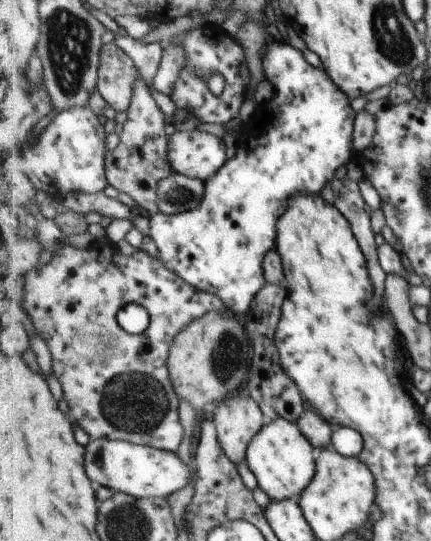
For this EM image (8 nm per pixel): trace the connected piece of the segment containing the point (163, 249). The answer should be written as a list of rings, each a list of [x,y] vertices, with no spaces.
[[[274,41],[272,44],[268,44],[269,51],[268,54],[263,58],[263,65],[265,68],[265,73],[268,82],[272,84],[274,88],[274,97],[272,98],[272,104],[270,108],[276,112],[276,120],[278,120],[278,128],[272,128],[268,132],[268,142],[244,142],[244,148],[240,144],[239,138],[237,137],[236,142],[236,154],[229,160],[227,164],[219,170],[210,180],[205,181],[206,190],[204,191],[203,201],[200,203],[198,208],[194,210],[187,210],[183,213],[176,213],[167,215],[162,212],[155,214],[150,217],[150,238],[154,240],[158,248],[158,256],[163,262],[164,266],[168,267],[175,274],[181,276],[188,284],[195,286],[198,290],[203,290],[206,292],[211,292],[217,294],[224,302],[225,305],[229,306],[230,313],[236,314],[236,316],[243,317],[252,306],[254,306],[255,298],[259,296],[259,292],[264,288],[267,283],[267,278],[265,277],[263,262],[267,254],[271,252],[272,249],[277,248],[277,234],[278,234],[278,224],[280,217],[286,212],[288,204],[290,204],[290,198],[294,200],[298,193],[312,193],[321,194],[321,190],[336,176],[336,170],[345,166],[352,156],[352,139],[353,132],[355,131],[355,120],[357,119],[358,112],[352,110],[352,104],[350,104],[351,99],[349,96],[340,90],[332,78],[322,70],[322,68],[314,68],[306,58],[304,54],[293,48],[289,44],[284,42]]]

